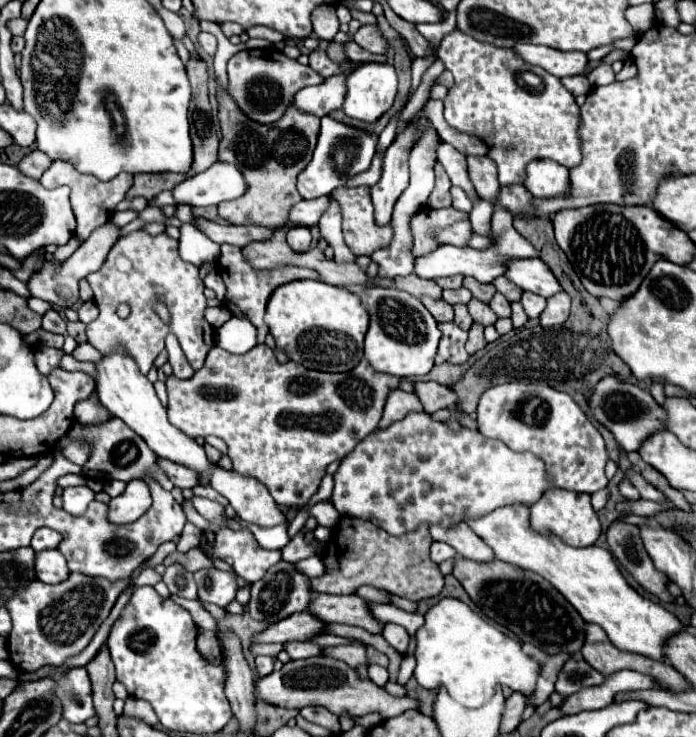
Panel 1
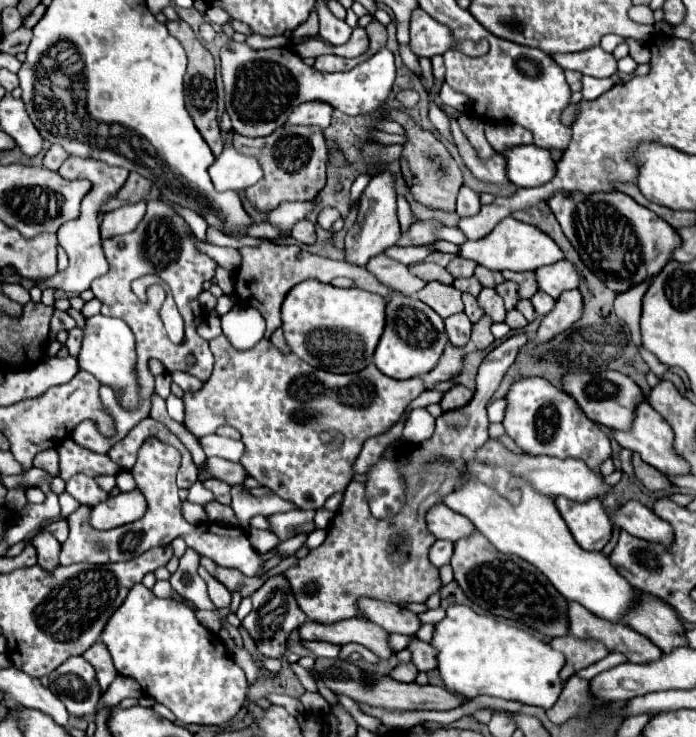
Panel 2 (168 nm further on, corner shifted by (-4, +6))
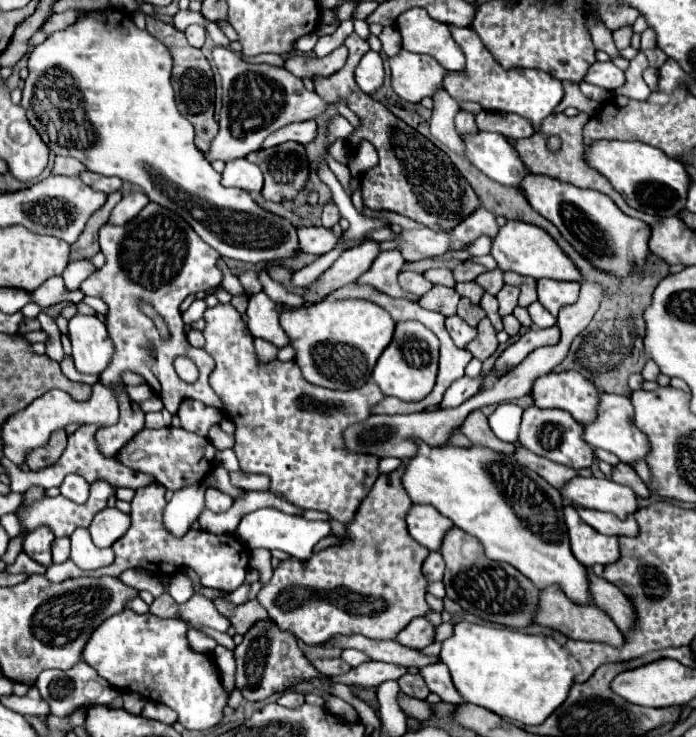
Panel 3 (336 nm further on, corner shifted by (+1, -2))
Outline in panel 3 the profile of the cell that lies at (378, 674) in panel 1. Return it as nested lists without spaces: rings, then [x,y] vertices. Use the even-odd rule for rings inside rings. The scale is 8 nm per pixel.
[[[404,674],[400,680],[398,680],[398,684],[400,684],[400,690],[404,692],[404,694],[408,694],[408,696],[412,696],[412,698],[418,698],[418,700],[424,700],[426,696],[428,696],[428,688],[426,688],[426,684],[424,684],[424,680],[422,680],[422,676],[420,674]]]

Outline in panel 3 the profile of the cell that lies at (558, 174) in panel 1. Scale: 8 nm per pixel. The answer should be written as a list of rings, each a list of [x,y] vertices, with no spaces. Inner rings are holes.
[[[478,132],[464,138],[464,142],[468,160],[488,178],[500,184],[520,188],[526,174],[530,174],[518,152],[514,152],[514,146],[500,134]]]

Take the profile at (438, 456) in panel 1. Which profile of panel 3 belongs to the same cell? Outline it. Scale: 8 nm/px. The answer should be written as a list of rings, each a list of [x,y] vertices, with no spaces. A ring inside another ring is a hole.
[[[576,476],[562,486],[560,494],[562,494],[562,500],[566,500],[574,506],[612,512],[622,518],[626,514],[632,514],[638,510],[636,494],[628,486],[616,484],[608,478]]]

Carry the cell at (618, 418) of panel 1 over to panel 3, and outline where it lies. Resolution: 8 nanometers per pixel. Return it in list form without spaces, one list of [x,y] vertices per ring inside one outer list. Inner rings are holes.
[[[578,372],[544,374],[532,386],[534,404],[538,408],[560,408],[574,416],[582,426],[594,422],[602,390],[596,382],[586,380]]]

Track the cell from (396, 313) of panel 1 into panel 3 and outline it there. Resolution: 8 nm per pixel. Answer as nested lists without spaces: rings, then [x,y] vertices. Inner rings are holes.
[[[416,320],[396,322],[394,338],[378,358],[372,378],[386,396],[396,396],[400,400],[422,400],[434,388],[436,370],[438,370],[438,338],[424,324]]]

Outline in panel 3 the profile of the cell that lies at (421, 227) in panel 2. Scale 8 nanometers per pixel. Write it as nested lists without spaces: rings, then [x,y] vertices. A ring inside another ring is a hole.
[[[396,248],[390,252],[380,252],[378,258],[374,260],[374,264],[370,266],[368,272],[364,272],[358,282],[360,284],[370,284],[376,290],[388,294],[388,296],[396,296],[396,298],[408,298],[408,300],[418,300],[416,296],[410,296],[406,292],[402,292],[402,288],[398,286],[398,272],[402,270],[402,252],[398,252]]]

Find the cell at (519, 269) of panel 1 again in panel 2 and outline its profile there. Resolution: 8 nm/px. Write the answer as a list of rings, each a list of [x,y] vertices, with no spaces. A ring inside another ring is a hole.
[[[567,260],[543,266],[543,268],[535,270],[535,274],[537,274],[539,288],[555,300],[559,298],[561,292],[573,290],[573,288],[579,286],[579,276],[577,276],[573,264],[567,262]]]

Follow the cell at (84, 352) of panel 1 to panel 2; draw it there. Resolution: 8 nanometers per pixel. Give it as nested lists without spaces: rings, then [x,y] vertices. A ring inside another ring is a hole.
[[[73,328],[73,330],[67,332],[67,342],[65,342],[65,346],[67,346],[67,350],[69,350],[71,356],[77,356],[77,354],[79,354],[81,336],[83,336],[83,332],[81,332],[79,328]]]

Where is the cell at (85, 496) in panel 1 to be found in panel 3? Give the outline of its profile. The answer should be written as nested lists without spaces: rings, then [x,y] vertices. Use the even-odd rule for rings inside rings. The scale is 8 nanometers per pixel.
[[[78,474],[66,476],[66,480],[60,486],[62,496],[66,496],[68,500],[72,500],[76,504],[82,504],[88,500],[88,490],[90,490],[90,484],[86,480],[82,480],[82,476],[78,476]]]

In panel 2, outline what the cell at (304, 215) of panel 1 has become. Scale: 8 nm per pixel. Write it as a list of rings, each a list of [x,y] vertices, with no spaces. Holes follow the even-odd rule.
[[[313,202],[281,204],[279,208],[275,208],[275,210],[269,212],[269,222],[275,224],[275,226],[279,226],[279,228],[283,230],[285,238],[289,238],[289,236],[287,236],[289,228],[291,228],[295,222],[303,220],[303,218],[307,216],[307,212],[311,212],[311,210],[313,210]]]

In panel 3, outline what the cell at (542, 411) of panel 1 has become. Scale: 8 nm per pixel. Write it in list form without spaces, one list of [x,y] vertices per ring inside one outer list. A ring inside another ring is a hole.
[[[528,406],[522,414],[518,442],[530,452],[578,472],[582,468],[592,466],[594,462],[594,450],[590,444],[586,444],[586,440],[582,440],[582,432],[584,428],[564,410],[542,410],[542,408],[538,410],[536,406]]]

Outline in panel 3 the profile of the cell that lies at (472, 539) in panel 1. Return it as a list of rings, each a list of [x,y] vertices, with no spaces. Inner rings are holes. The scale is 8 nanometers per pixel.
[[[414,504],[410,508],[406,516],[406,524],[410,536],[422,546],[426,546],[428,550],[440,550],[442,536],[446,536],[446,532],[454,528],[450,520],[446,520],[436,508],[420,506],[420,504]]]

